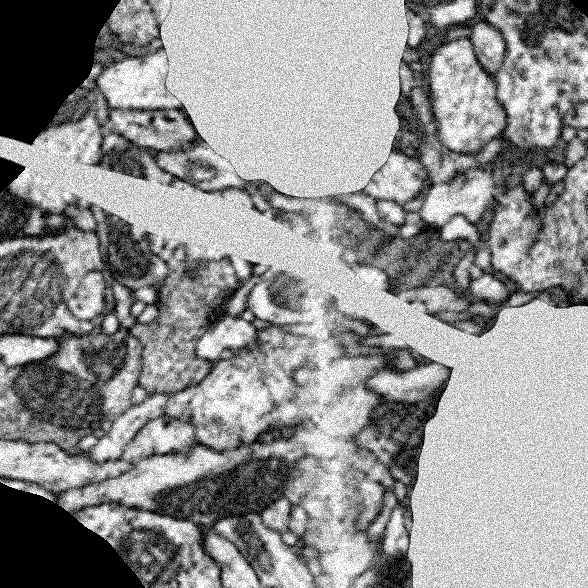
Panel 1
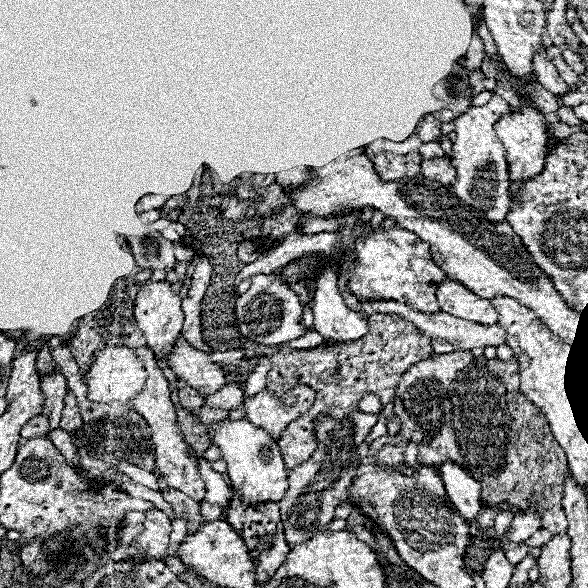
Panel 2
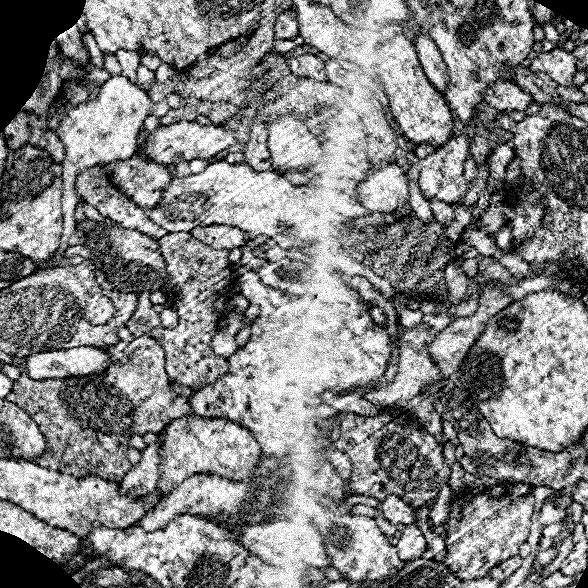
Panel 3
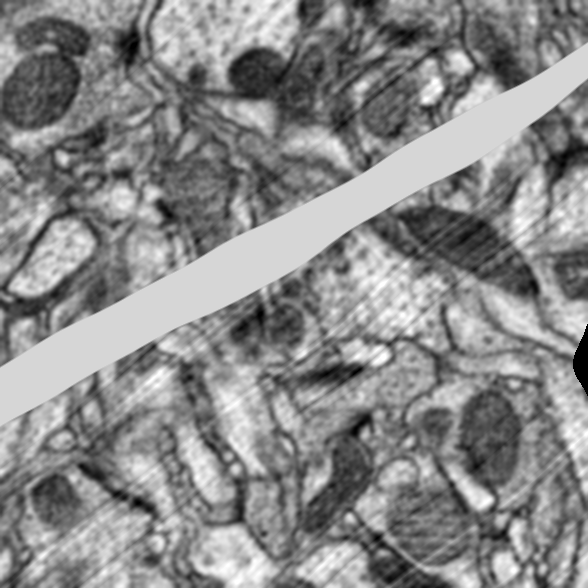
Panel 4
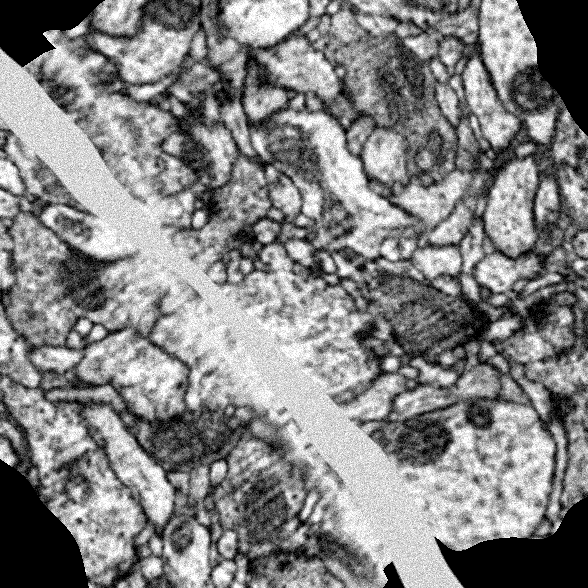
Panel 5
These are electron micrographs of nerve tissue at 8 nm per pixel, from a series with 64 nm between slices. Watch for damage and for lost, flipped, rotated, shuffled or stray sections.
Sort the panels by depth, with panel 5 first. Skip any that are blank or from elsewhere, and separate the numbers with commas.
5, 3, 4, 1, 2

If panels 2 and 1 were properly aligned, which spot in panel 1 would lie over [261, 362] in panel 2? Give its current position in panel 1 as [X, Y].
[248, 266]

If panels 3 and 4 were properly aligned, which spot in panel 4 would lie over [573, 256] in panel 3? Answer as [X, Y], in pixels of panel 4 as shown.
[116, 55]

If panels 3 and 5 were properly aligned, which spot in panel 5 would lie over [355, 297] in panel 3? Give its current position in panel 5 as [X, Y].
[354, 323]

